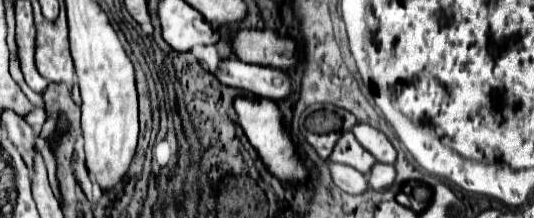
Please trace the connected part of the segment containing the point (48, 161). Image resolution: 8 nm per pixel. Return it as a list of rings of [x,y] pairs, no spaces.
[[[51,138],[47,139],[40,152],[46,165],[48,179],[52,191],[54,192],[57,200],[61,202],[60,190],[58,188],[58,182],[56,178],[56,157],[54,156],[54,151],[50,151],[49,141],[51,141]]]

